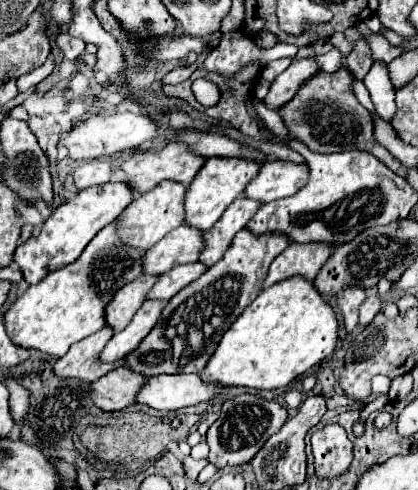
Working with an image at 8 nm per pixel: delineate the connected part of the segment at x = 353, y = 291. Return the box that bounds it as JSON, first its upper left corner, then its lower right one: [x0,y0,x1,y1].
[337,286,367,332]

